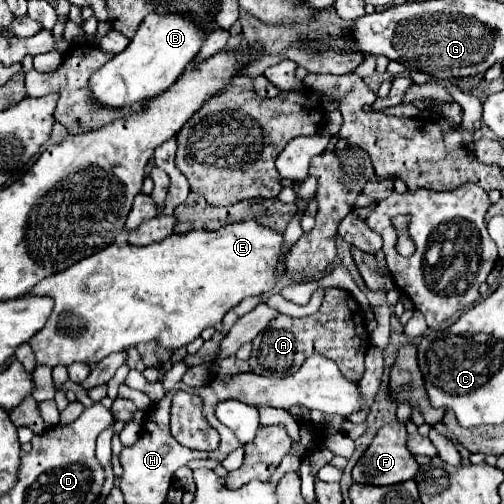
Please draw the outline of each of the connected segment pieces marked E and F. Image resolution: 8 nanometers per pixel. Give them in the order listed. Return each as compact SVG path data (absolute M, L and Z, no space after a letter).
M255 219L225 225L217 231L193 229L181 235L173 233L149 247L121 247L113 243L109 249L85 257L85 261L77 261L77 265L47 277L33 287L35 293L55 297L55 307L45 327L29 343L37 363L51 367L71 365L75 361L99 363L107 355L135 347L141 341L165 341L165 325L169 325L169 313L173 313L173 349L185 347L197 339L203 329L221 323L223 315L245 297L269 293L277 285L277 261L281 255L287 257L287 253L289 249L283 249L283 233L259 225Z
M395 421L395 423L383 425L377 431L371 445L367 447L367 451L361 455L361 459L353 467L353 481L363 483L363 485L393 485L393 483L413 479L419 471L419 465L411 457L407 445L405 445L405 437L407 437L407 431L405 431L403 423Z

